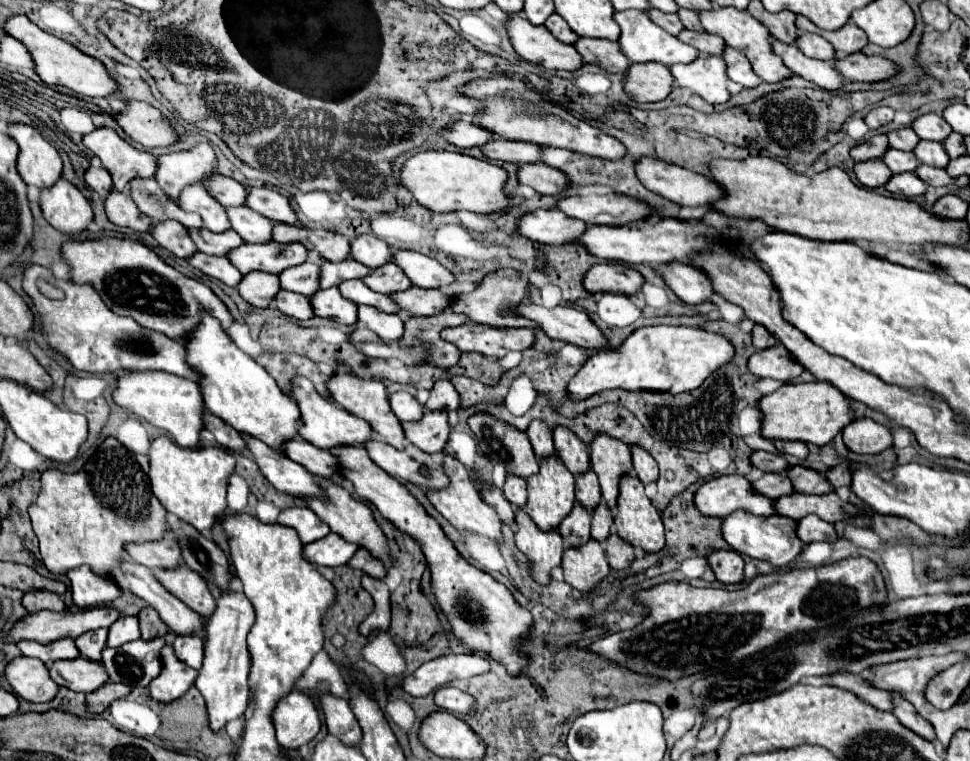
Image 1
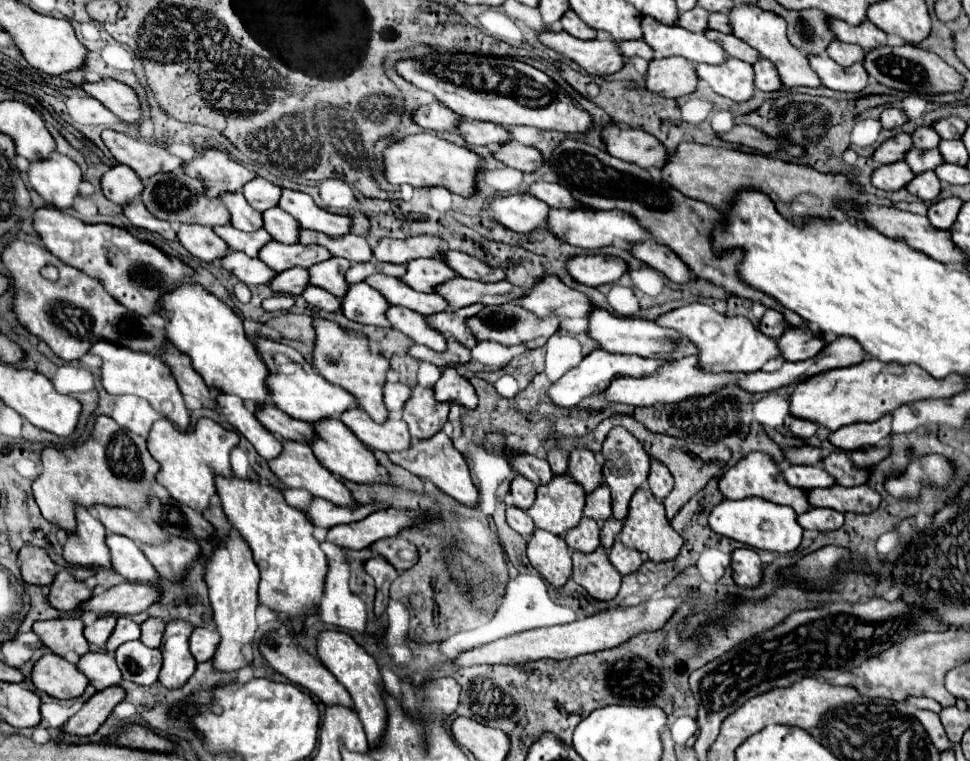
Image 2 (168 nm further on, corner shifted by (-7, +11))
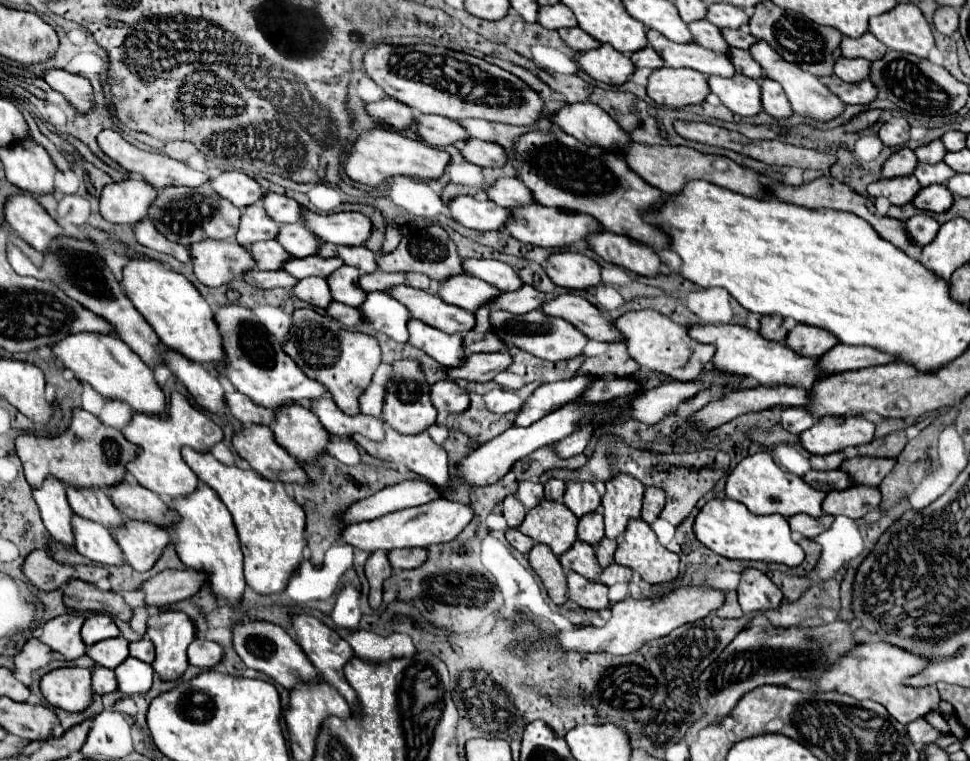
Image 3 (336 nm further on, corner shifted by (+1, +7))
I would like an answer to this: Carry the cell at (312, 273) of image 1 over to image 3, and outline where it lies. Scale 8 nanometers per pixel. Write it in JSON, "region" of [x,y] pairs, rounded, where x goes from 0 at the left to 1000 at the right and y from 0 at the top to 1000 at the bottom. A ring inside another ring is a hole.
{"region":[[[358,347],[347,352],[341,363],[337,363],[343,394],[354,397],[358,402],[370,402],[374,397],[376,384],[370,384],[370,378],[366,378],[366,368],[370,368],[370,355]]]}

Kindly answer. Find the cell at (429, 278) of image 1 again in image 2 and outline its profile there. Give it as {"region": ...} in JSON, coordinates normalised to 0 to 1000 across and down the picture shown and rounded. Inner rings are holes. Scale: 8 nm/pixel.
{"region":[[[463,329],[461,331],[461,350],[467,352],[473,363],[494,368],[494,371],[516,371],[521,368],[521,355],[512,350],[504,350],[502,344],[484,336],[473,329]]]}

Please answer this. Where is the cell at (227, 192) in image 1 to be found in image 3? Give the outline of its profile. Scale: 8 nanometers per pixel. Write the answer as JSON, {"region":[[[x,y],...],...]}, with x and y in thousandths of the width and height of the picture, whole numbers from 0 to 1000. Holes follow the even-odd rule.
{"region":[[[273,252],[269,260],[269,271],[273,273],[275,284],[288,294],[292,292],[308,292],[310,289],[310,279],[308,279],[308,268],[302,260],[284,255],[284,252]]]}

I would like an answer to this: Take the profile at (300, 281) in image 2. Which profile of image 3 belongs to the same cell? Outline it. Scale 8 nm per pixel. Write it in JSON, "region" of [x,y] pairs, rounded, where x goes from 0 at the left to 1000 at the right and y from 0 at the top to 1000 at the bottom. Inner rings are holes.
{"region":[[[321,363],[321,365],[312,365],[302,376],[302,386],[325,402],[325,405],[335,405],[341,397],[341,386],[337,386],[337,368]]]}

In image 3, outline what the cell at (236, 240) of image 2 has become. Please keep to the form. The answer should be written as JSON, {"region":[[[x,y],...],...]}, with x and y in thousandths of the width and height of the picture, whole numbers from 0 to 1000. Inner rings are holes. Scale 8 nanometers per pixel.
{"region":[[[269,315],[265,321],[255,323],[255,331],[263,342],[263,352],[267,355],[288,355],[288,347],[298,339],[298,334],[284,315]]]}

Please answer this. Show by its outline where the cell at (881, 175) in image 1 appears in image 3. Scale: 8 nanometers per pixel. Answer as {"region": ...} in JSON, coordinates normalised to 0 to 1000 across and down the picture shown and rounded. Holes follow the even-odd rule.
{"region":[[[927,231],[927,234],[908,234],[904,239],[898,239],[894,244],[894,252],[900,260],[912,258],[919,268],[931,271],[941,263],[941,258],[943,258],[943,252],[947,252],[947,247],[949,244],[943,237],[943,231]]]}

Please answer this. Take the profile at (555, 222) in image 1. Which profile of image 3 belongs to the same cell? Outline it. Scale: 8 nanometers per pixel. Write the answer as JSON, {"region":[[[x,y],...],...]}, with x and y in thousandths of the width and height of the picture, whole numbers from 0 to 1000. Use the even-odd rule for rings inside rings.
{"region":[[[471,258],[463,265],[465,284],[479,300],[504,305],[516,302],[529,284],[527,276],[510,268],[508,263],[492,263],[486,258]]]}

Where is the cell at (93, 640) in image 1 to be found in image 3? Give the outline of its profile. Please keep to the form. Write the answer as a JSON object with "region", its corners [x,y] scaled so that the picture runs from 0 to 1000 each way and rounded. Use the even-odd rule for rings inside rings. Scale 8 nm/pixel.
{"region":[[[96,807],[88,815],[84,825],[84,838],[88,846],[98,846],[108,838],[123,836],[123,825],[119,823],[116,812],[112,807]]]}

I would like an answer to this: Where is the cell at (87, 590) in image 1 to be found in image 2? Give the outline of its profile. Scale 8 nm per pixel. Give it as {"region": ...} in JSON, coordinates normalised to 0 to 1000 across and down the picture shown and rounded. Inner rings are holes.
{"region":[[[86,665],[77,670],[79,694],[69,702],[65,733],[75,744],[86,746],[114,746],[112,720],[108,717],[108,694]]]}

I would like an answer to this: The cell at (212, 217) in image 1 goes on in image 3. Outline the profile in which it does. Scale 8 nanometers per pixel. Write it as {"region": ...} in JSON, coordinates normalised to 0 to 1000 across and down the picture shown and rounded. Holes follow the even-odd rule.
{"region":[[[265,265],[251,276],[244,302],[244,318],[248,323],[257,323],[267,315],[281,315],[286,305],[288,305],[288,294],[277,289],[275,281],[271,279],[271,271]]]}

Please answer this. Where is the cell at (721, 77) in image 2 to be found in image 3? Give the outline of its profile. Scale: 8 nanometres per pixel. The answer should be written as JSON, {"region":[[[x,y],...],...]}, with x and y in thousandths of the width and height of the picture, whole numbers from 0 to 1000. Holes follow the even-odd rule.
{"region":[[[758,97],[754,102],[731,100],[729,102],[731,118],[741,126],[741,131],[758,150],[776,152],[785,147],[782,137],[782,108],[770,102],[766,97]]]}

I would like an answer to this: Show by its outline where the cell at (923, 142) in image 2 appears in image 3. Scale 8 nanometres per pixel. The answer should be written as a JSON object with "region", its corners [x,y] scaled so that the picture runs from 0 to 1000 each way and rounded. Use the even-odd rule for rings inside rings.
{"region":[[[960,184],[958,189],[943,194],[943,205],[947,208],[947,213],[954,213],[954,216],[966,216],[966,213],[970,213],[972,205],[974,205],[974,200],[976,197],[972,194],[970,184]]]}

